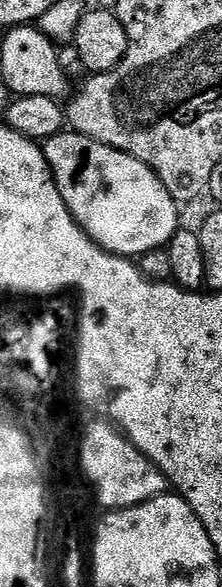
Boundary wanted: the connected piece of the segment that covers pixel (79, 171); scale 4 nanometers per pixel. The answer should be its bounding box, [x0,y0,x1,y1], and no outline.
[43,133,179,257]

